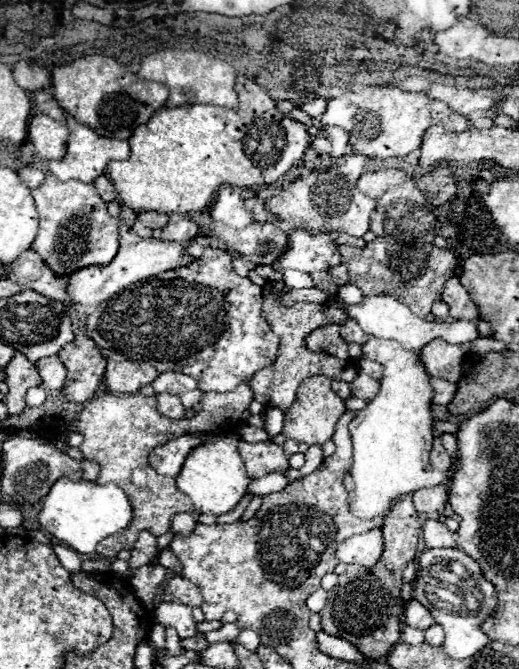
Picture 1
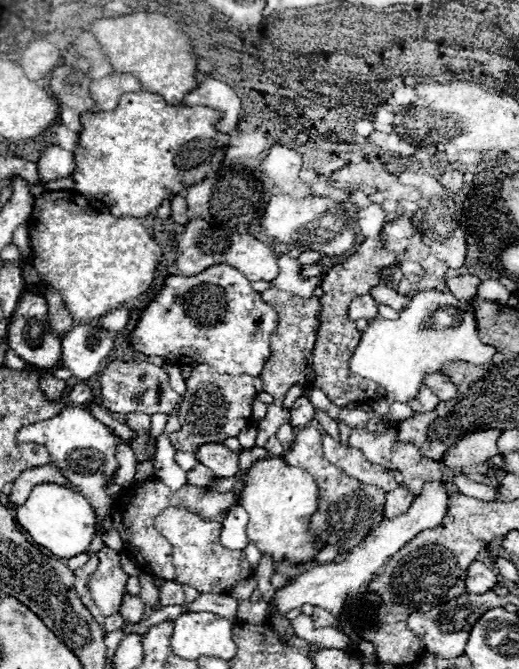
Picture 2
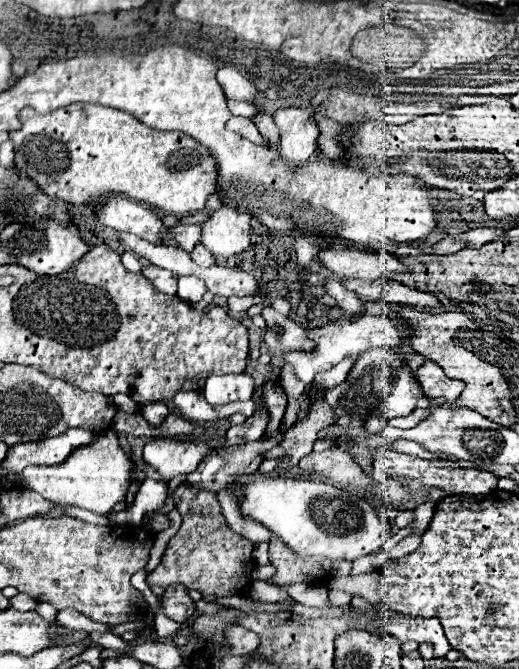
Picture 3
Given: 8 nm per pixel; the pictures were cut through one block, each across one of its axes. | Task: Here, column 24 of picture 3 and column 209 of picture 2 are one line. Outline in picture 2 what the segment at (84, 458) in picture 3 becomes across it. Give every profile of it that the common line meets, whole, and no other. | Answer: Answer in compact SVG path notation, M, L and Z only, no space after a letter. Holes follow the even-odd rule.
M198 464L194 470L188 472L188 484L196 486L196 488L206 488L212 482L214 474L210 474L210 470L204 464Z

